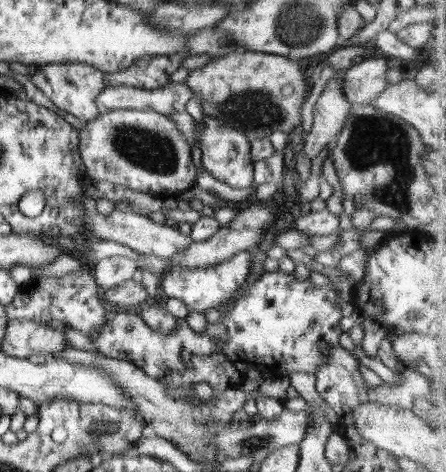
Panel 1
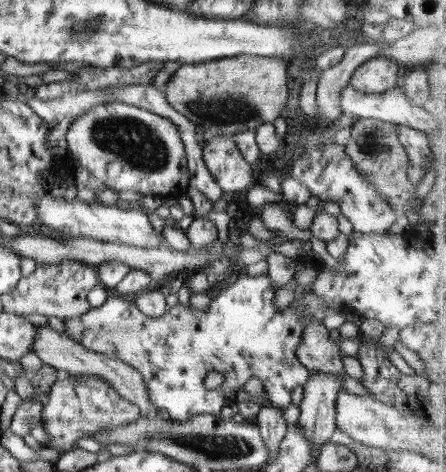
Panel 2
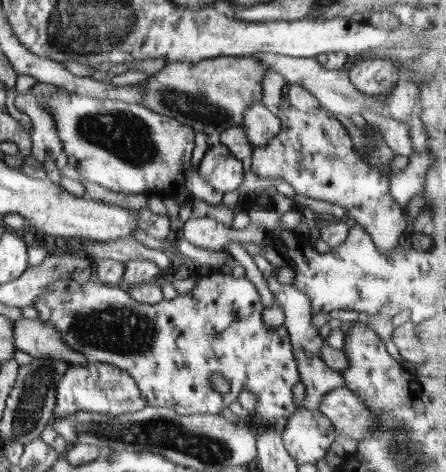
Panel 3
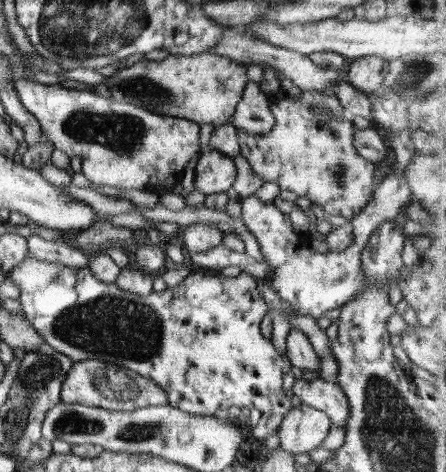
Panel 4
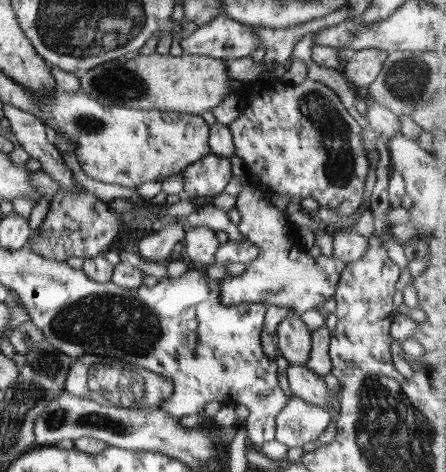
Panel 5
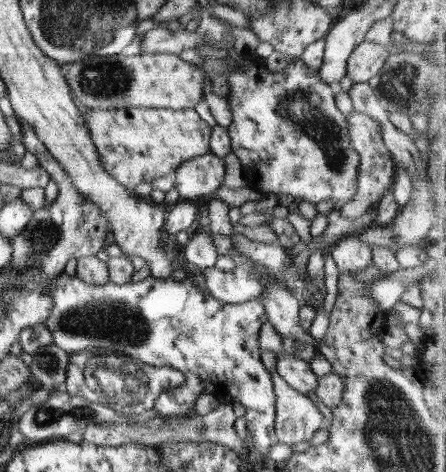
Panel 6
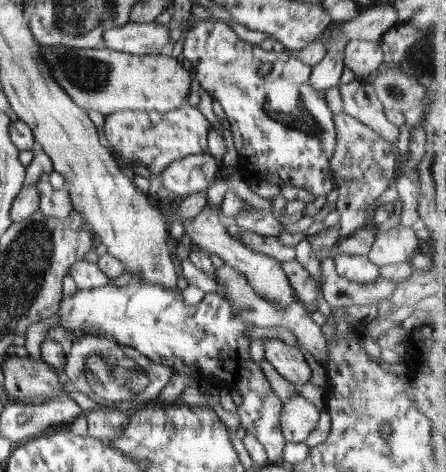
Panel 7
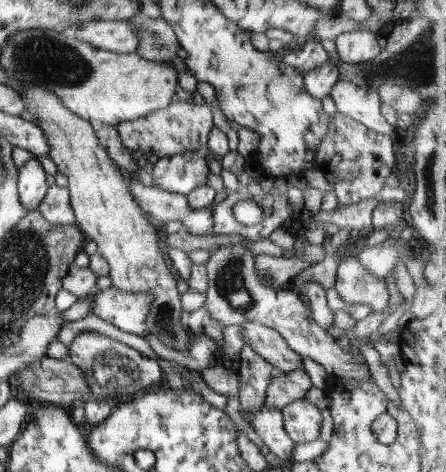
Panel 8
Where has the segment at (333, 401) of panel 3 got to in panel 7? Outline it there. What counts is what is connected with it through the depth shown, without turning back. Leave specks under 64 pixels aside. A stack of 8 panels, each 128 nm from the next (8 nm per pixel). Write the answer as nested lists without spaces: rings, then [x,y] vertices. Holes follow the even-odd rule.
[[[264,338],[264,354],[266,360],[274,368],[297,387],[306,384],[312,377],[312,370],[302,351],[286,344],[278,338]]]

